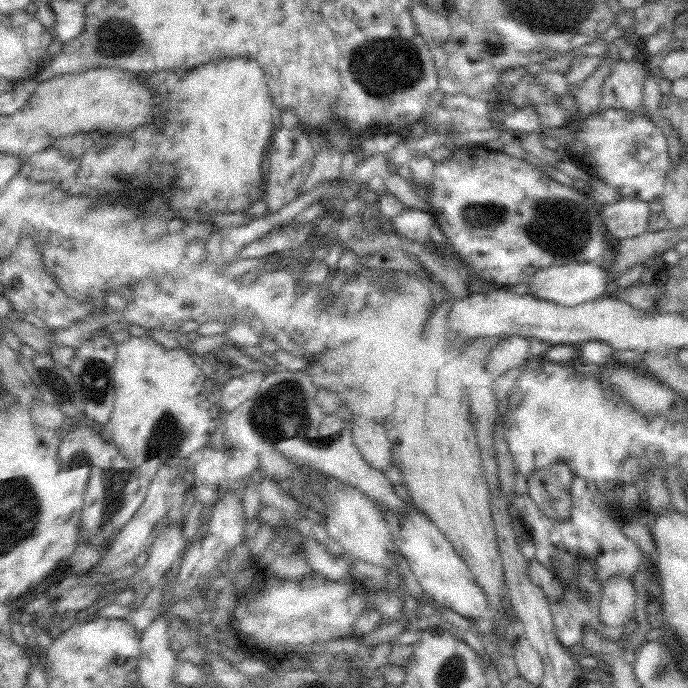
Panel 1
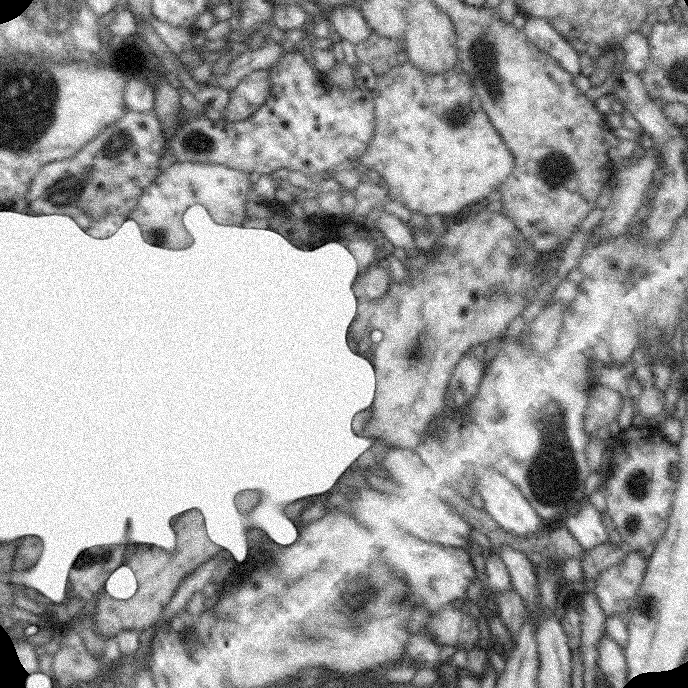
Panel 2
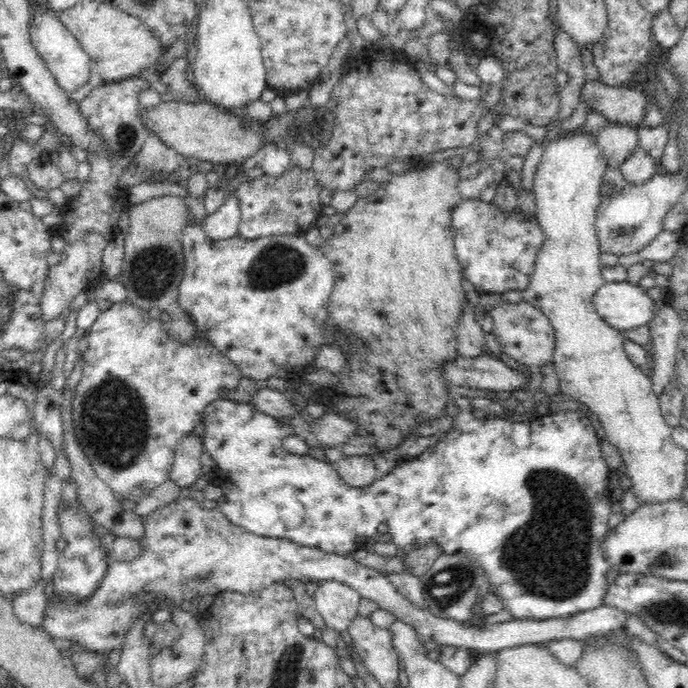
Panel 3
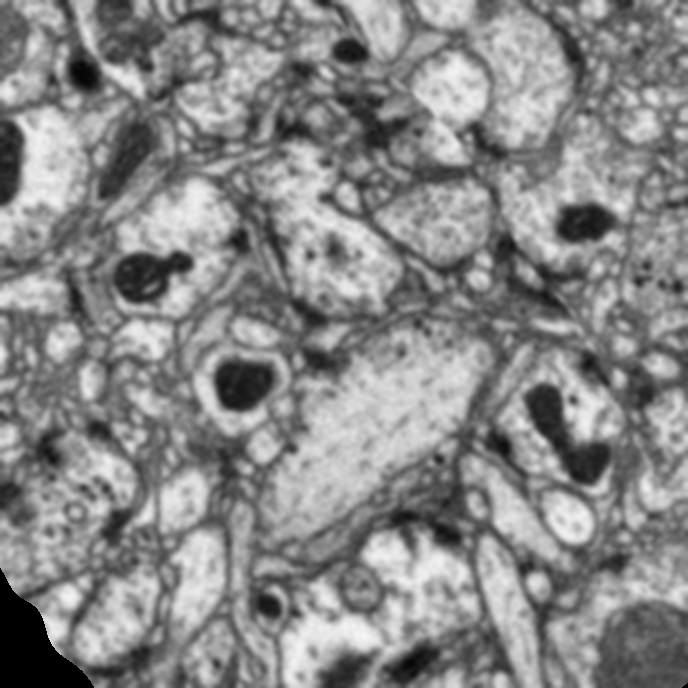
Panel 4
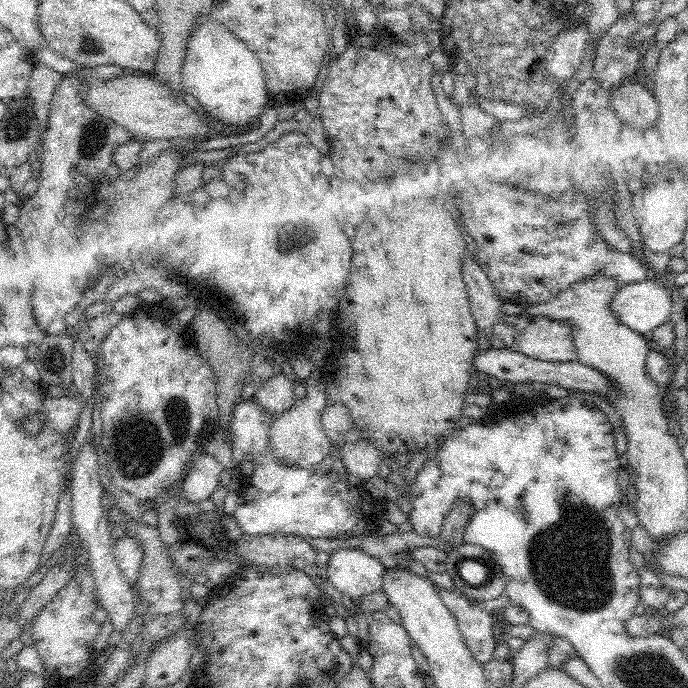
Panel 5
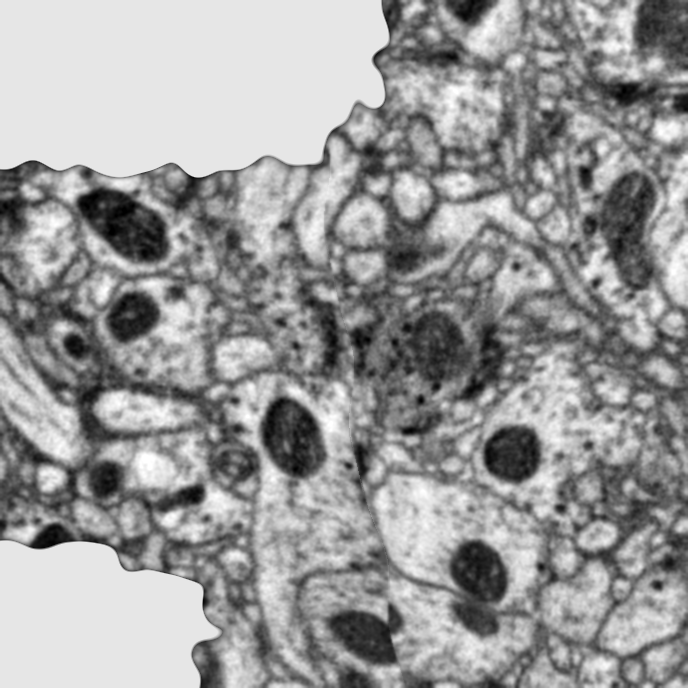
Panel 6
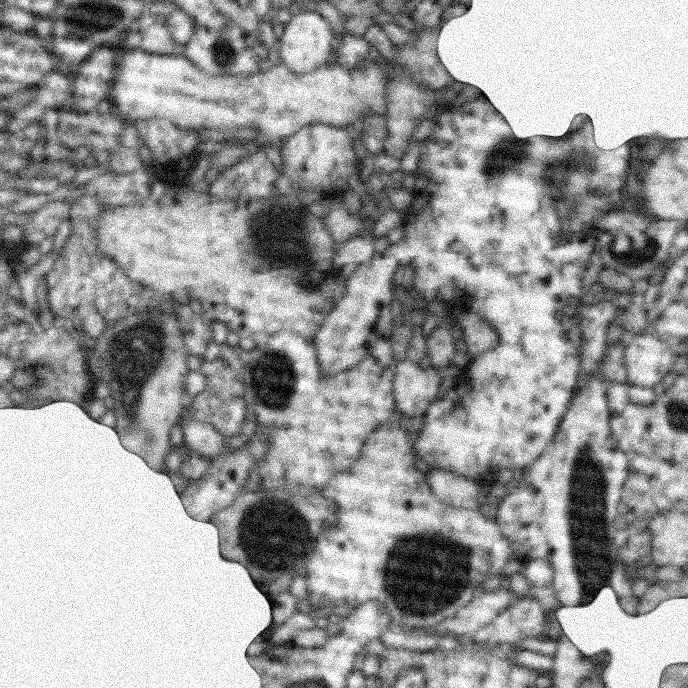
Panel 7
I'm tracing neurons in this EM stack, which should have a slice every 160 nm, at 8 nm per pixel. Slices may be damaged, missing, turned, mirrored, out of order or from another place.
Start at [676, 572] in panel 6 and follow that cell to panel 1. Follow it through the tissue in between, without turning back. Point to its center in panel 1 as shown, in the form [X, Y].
[255, 8]

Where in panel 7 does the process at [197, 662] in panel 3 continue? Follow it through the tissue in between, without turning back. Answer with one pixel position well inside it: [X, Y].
[677, 537]

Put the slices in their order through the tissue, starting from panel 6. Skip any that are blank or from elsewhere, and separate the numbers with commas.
6, 2, 1, 4, 5, 3, 7

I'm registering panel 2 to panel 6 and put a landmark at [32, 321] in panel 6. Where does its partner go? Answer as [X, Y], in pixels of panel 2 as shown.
[504, 602]

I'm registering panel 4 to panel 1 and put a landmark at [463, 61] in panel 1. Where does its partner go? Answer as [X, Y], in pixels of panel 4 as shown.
[648, 269]

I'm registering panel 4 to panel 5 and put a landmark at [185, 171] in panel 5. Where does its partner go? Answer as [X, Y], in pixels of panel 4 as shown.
[377, 143]

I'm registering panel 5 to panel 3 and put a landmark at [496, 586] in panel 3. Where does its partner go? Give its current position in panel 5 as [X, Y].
[517, 589]

